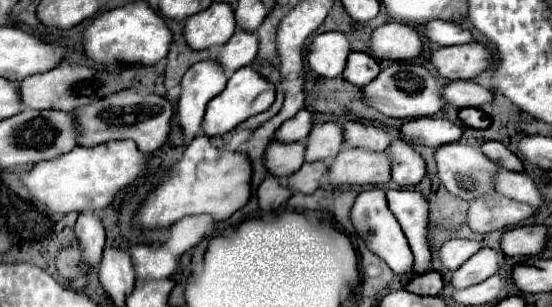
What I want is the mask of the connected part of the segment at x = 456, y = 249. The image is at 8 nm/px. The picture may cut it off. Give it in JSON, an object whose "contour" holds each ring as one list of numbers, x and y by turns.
{"contour":[[448,240,442,244,438,256,440,256,442,266,454,272,468,260,468,256,476,254,480,248,482,244,476,240]]}

